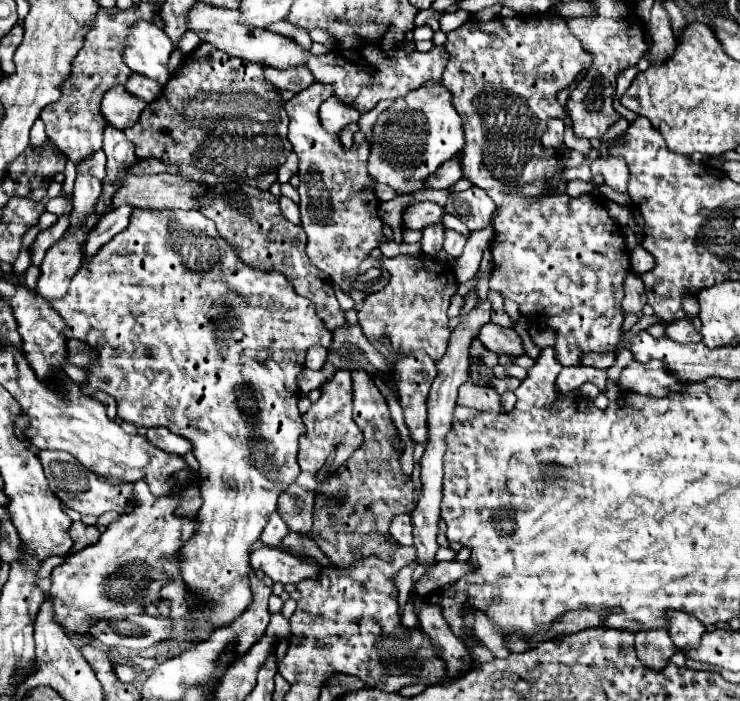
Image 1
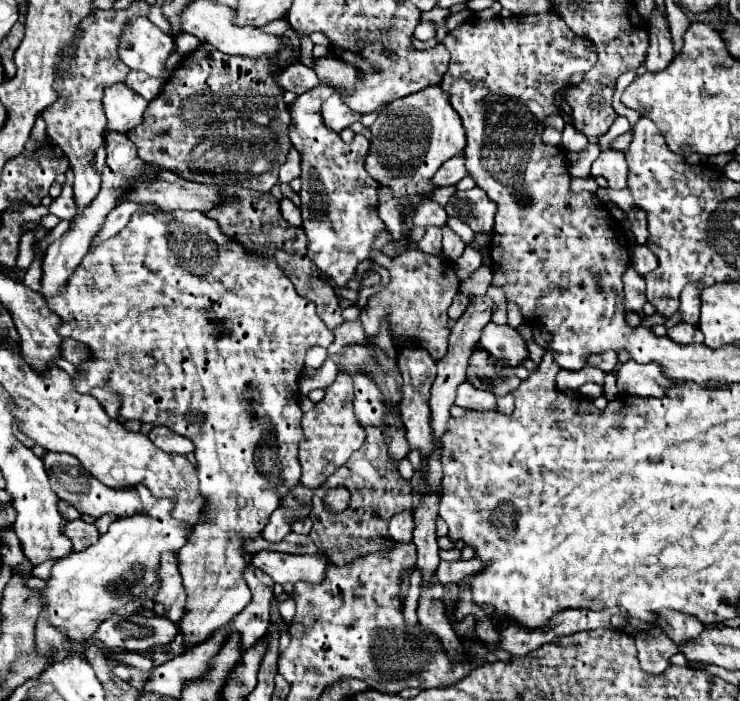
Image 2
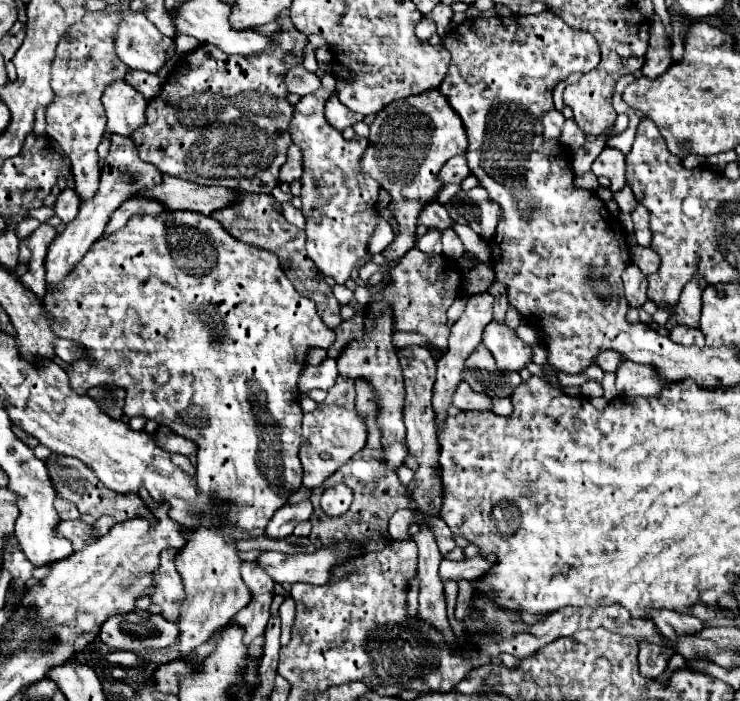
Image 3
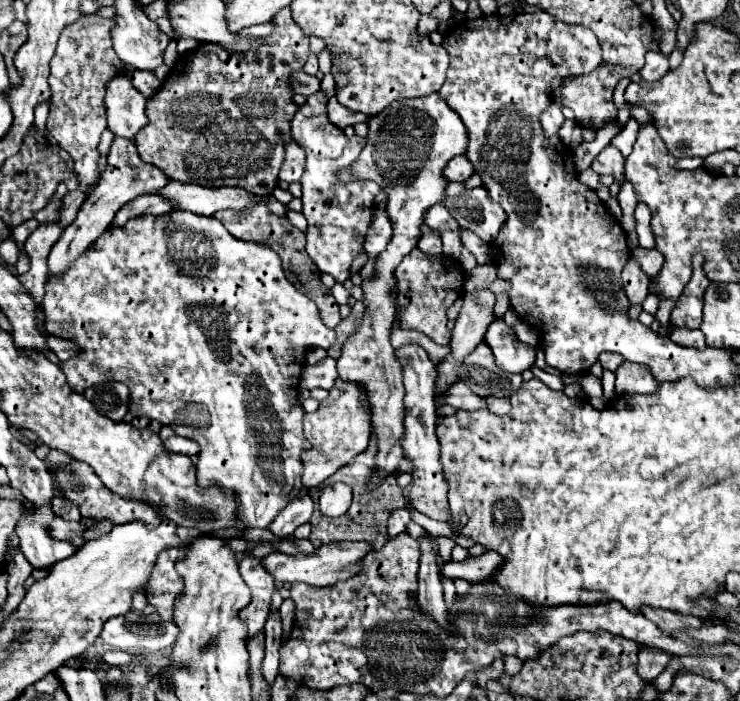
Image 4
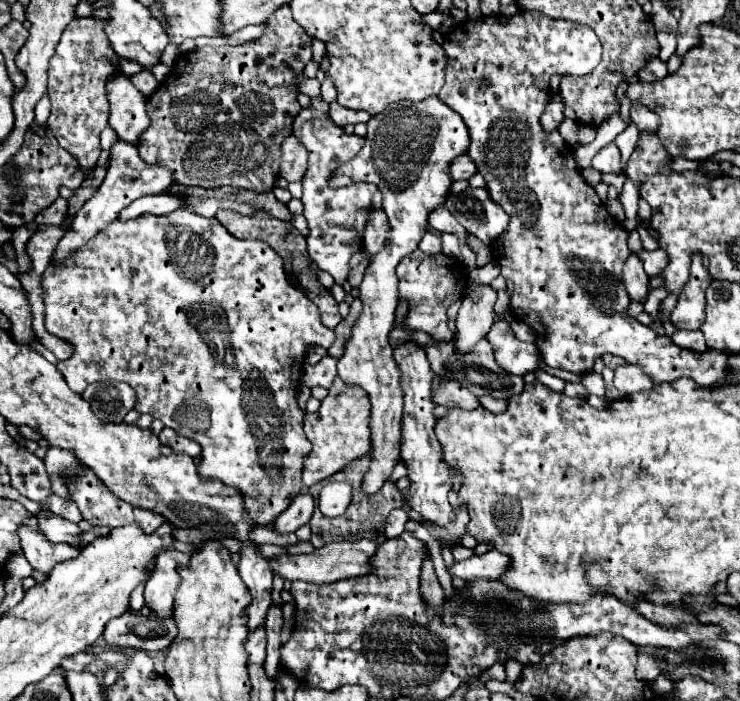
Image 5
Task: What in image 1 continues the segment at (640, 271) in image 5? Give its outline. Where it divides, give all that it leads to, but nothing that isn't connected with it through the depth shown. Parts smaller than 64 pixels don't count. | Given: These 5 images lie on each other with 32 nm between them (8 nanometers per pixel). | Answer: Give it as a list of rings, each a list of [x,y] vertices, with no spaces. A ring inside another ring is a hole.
[[[628,272],[624,282],[624,292],[626,292],[626,298],[622,300],[624,314],[642,314],[642,308],[646,304],[644,284],[634,272]]]

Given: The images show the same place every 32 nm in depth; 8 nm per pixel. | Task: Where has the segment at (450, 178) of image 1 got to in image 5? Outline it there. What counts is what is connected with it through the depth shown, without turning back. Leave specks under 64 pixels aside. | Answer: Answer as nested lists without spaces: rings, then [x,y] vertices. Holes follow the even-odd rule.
[[[462,154],[456,160],[452,160],[452,164],[450,164],[452,180],[470,180],[474,174],[476,174],[476,166],[468,158],[468,154]]]

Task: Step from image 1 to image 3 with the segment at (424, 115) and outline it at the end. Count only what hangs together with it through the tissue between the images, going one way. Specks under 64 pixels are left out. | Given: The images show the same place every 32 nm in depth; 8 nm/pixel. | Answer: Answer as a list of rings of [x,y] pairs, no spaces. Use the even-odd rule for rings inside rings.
[[[434,88],[432,92],[422,92],[422,96],[408,96],[394,104],[380,110],[372,122],[368,138],[370,146],[360,162],[362,172],[374,178],[392,196],[392,208],[400,224],[400,234],[384,252],[390,264],[394,264],[416,244],[414,230],[418,212],[426,202],[432,202],[442,188],[442,184],[436,180],[438,170],[452,156],[464,154],[468,146],[462,120],[456,116],[448,100],[444,100],[440,90]]]

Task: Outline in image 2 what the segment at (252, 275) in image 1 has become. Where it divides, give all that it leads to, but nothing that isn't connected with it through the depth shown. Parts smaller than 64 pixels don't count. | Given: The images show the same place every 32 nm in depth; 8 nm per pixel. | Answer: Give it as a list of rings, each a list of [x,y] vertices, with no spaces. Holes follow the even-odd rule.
[[[136,212],[128,226],[118,232],[112,240],[106,240],[104,244],[96,246],[92,252],[88,252],[78,266],[78,270],[72,274],[68,288],[64,294],[56,298],[46,298],[52,312],[56,312],[62,318],[60,336],[64,338],[76,338],[78,342],[84,342],[90,346],[92,356],[96,362],[86,362],[80,366],[82,376],[72,380],[74,388],[80,394],[90,394],[94,386],[106,388],[108,392],[114,392],[120,396],[120,418],[124,420],[138,420],[140,424],[154,424],[154,426],[166,426],[168,430],[192,440],[196,448],[196,460],[198,460],[198,480],[200,480],[200,492],[204,496],[204,510],[202,516],[204,522],[196,524],[192,530],[192,536],[178,552],[178,568],[184,580],[184,588],[188,594],[186,600],[186,614],[180,620],[180,628],[184,630],[184,644],[194,646],[204,642],[212,632],[228,626],[236,614],[240,614],[252,600],[250,588],[244,580],[244,568],[246,562],[246,550],[244,544],[258,538],[264,526],[268,524],[270,514],[280,506],[280,498],[288,494],[288,490],[298,484],[300,478],[300,464],[298,464],[298,442],[302,440],[302,412],[298,408],[300,390],[298,390],[298,376],[304,370],[304,356],[306,350],[312,346],[324,346],[328,348],[334,340],[334,334],[326,328],[326,324],[318,318],[316,306],[298,296],[292,282],[286,278],[286,274],[272,262],[264,260],[264,266],[258,260],[250,260],[244,256],[244,250],[240,244],[232,242],[228,236],[224,236],[218,228],[218,224],[210,218],[206,218],[202,212]]]

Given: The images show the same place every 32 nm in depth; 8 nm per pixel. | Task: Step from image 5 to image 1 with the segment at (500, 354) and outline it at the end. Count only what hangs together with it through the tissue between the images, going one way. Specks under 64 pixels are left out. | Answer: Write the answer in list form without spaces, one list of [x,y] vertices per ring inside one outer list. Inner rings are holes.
[[[494,322],[484,324],[484,328],[480,328],[478,338],[482,340],[484,346],[488,346],[494,352],[508,352],[512,356],[522,354],[522,340],[520,336],[514,332],[514,328],[502,328]]]

